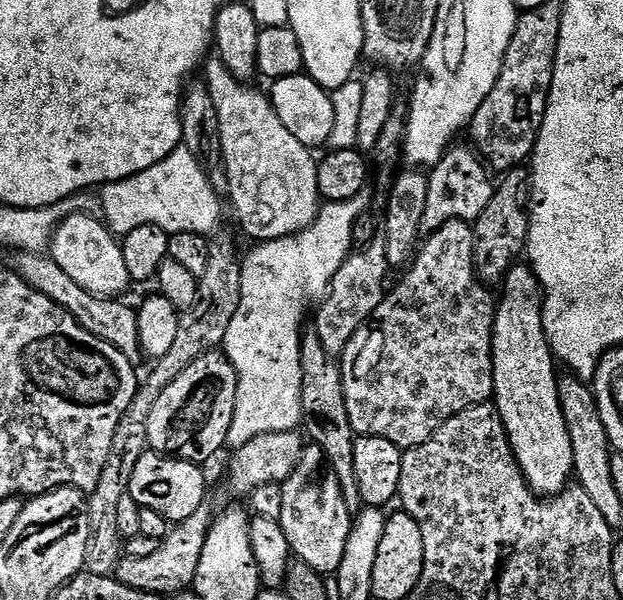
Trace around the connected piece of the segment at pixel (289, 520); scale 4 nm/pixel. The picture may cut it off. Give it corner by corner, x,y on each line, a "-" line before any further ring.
307,444
303,448
302,458
296,467
296,471
292,471
292,475
288,475
288,479
281,482
281,487
283,503
281,504
278,521
282,525
284,535
290,544
291,554
318,573
323,575
337,574
340,559
344,559
344,546
348,544
348,535
352,524
352,510
344,499
344,491
340,491
340,479
334,468
328,463
324,451
320,451
318,445

